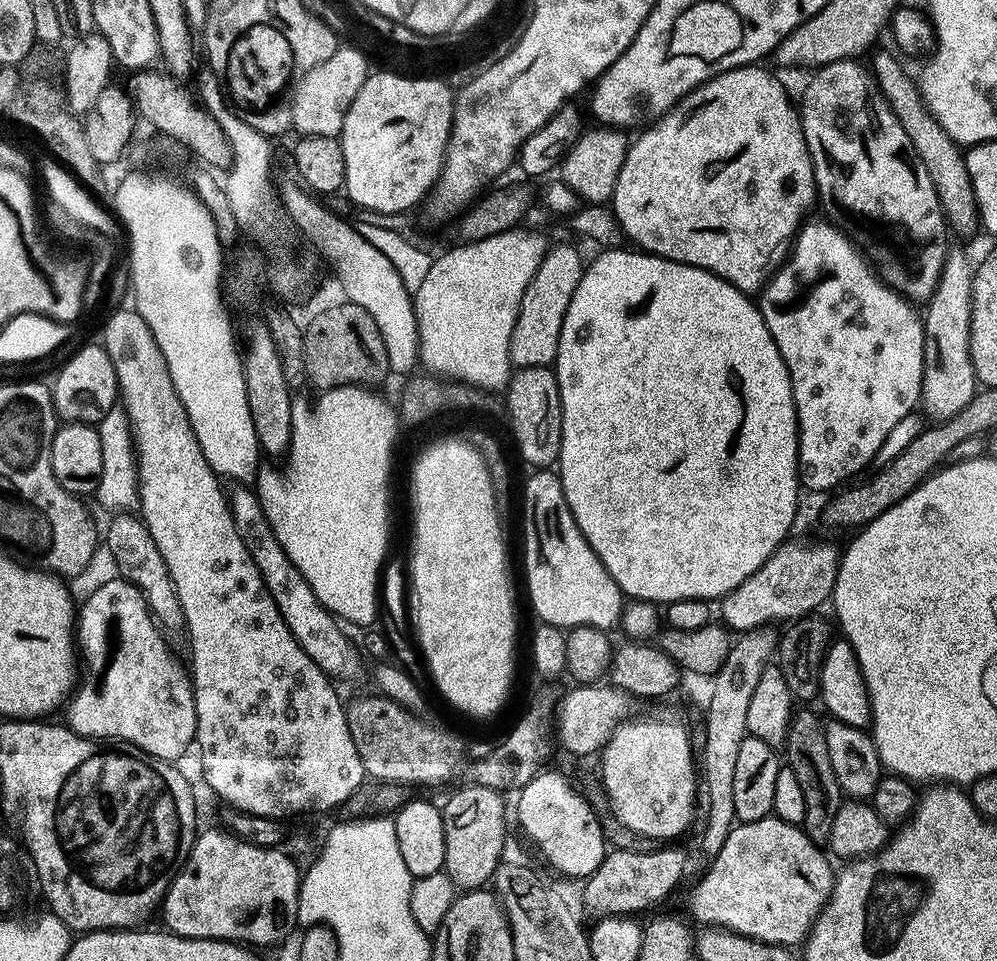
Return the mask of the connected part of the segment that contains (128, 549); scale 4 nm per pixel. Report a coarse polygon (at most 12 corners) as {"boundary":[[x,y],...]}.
{"boundary":[[113,515],[108,548],[118,576],[143,594],[167,633],[183,631],[184,614],[139,515]]}

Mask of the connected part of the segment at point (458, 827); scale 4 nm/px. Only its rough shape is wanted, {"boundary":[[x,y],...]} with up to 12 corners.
{"boundary":[[464,784],[442,804],[442,871],[485,887],[505,859],[499,791]]}

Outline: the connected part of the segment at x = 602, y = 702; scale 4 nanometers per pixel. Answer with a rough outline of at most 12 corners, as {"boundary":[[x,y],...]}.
{"boundary":[[600,682],[572,688],[555,709],[557,743],[597,755],[633,699]]}

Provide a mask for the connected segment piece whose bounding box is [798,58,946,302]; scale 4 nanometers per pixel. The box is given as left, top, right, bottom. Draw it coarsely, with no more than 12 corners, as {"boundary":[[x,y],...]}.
{"boundary":[[853,58],[798,104],[818,204],[908,300],[934,294],[944,211]]}

